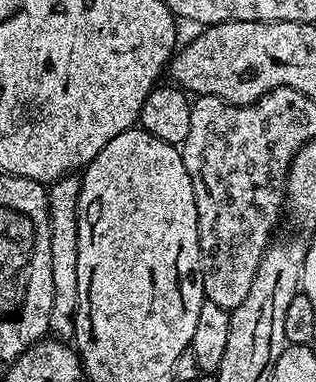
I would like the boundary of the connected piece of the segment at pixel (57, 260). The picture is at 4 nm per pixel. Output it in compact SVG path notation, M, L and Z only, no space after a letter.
M77 176L58 178L48 187L49 227L51 228L51 320L49 334L57 340L72 339L75 316L79 308L79 212L77 197L81 179Z

